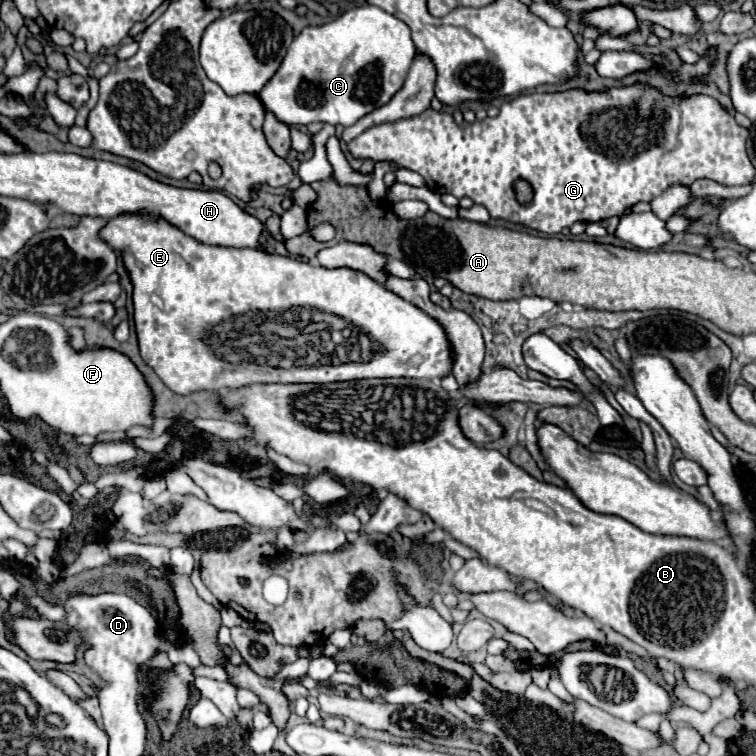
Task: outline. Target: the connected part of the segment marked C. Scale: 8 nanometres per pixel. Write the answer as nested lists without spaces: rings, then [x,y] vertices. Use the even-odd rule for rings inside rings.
[[[358,6],[344,12],[336,20],[326,22],[324,26],[304,28],[294,42],[290,44],[280,68],[268,80],[268,84],[258,94],[264,102],[264,108],[276,116],[278,122],[286,126],[308,126],[316,122],[352,126],[364,114],[374,108],[384,106],[404,84],[408,68],[414,60],[414,42],[410,38],[410,28],[396,16],[376,8],[376,6]]]

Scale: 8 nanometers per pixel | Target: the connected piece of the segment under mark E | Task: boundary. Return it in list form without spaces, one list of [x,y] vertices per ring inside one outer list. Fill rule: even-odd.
[[[148,212],[110,218],[100,230],[100,238],[122,254],[124,268],[130,274],[140,356],[154,368],[160,380],[180,396],[200,390],[216,392],[222,388],[244,388],[268,382],[326,384],[390,376],[442,378],[452,368],[452,350],[442,326],[414,304],[402,300],[370,276],[364,276],[364,272],[352,268],[330,270],[254,248],[236,250],[208,246],[180,232],[180,228],[168,224],[164,218],[148,216]],[[256,312],[266,316],[266,324],[256,322]],[[352,324],[364,328],[364,332],[380,344],[380,352],[372,352],[372,360],[352,364],[348,338],[356,338],[356,342],[358,338],[366,338],[362,334],[354,336],[358,330],[352,330]]]

